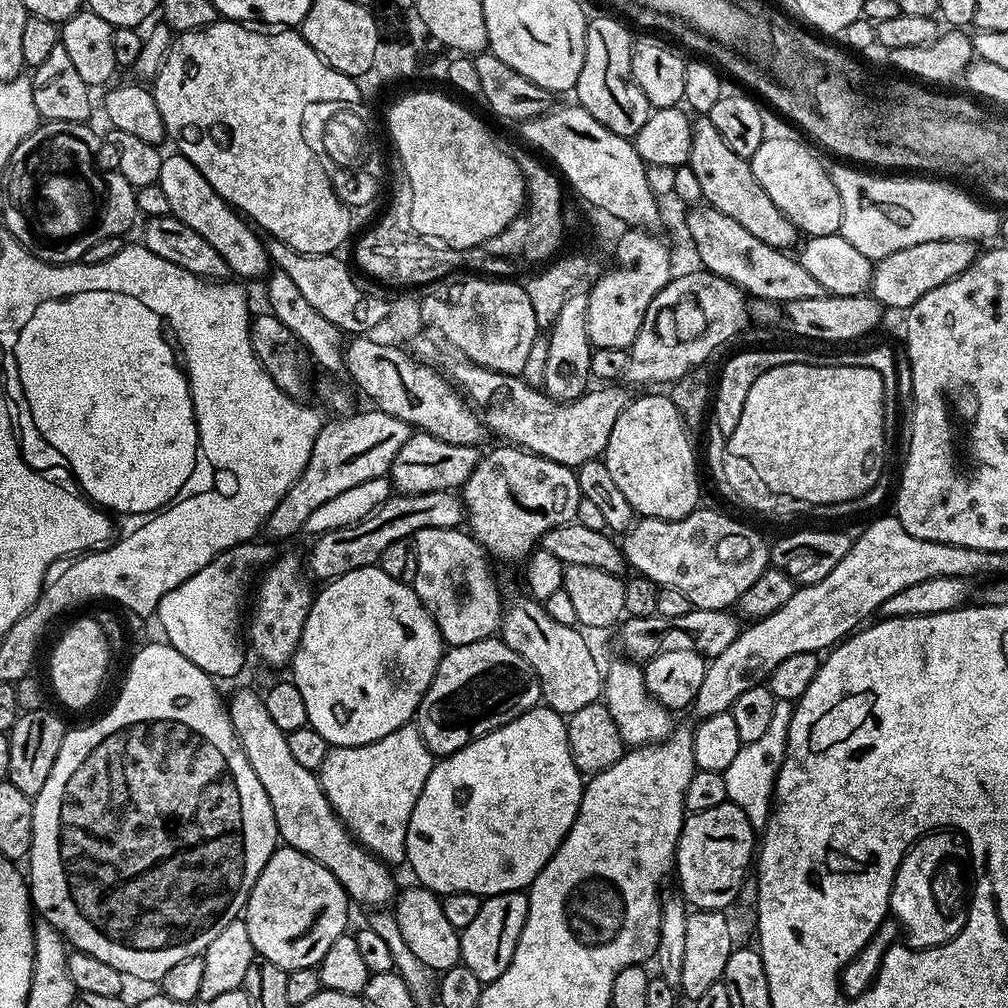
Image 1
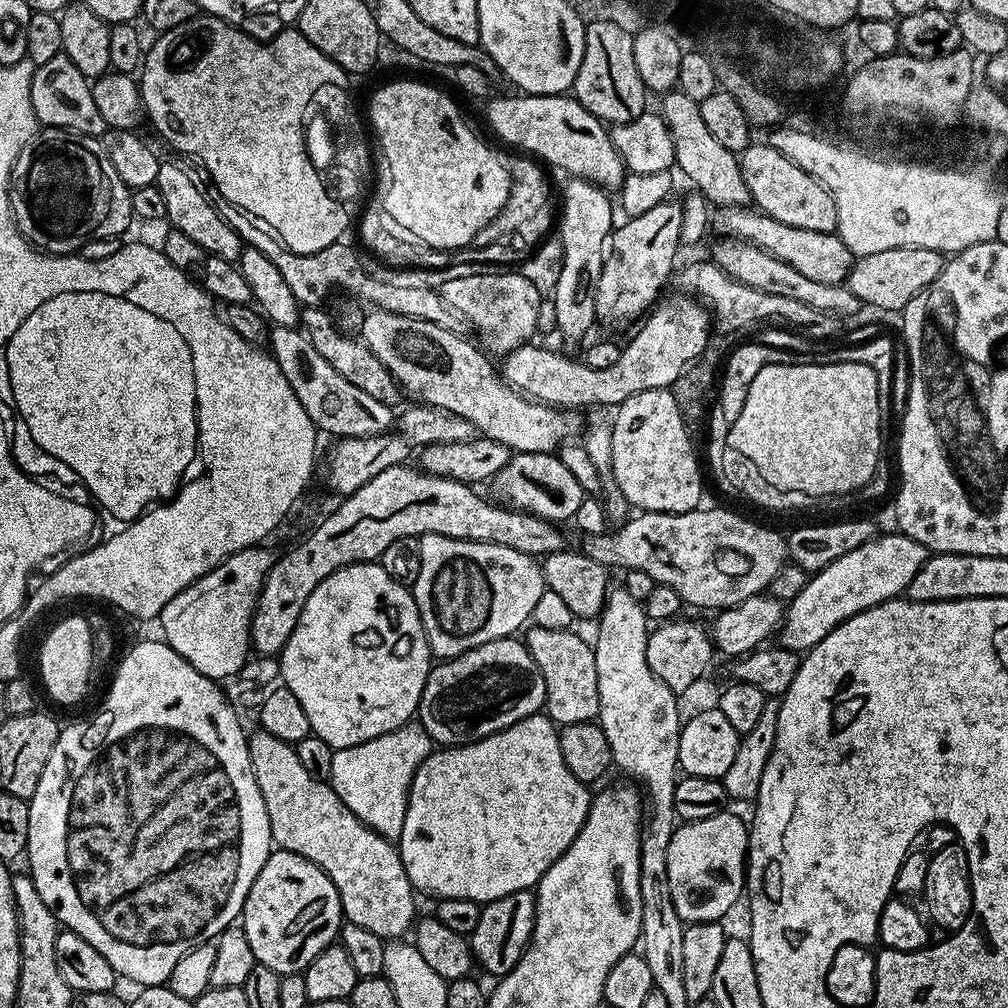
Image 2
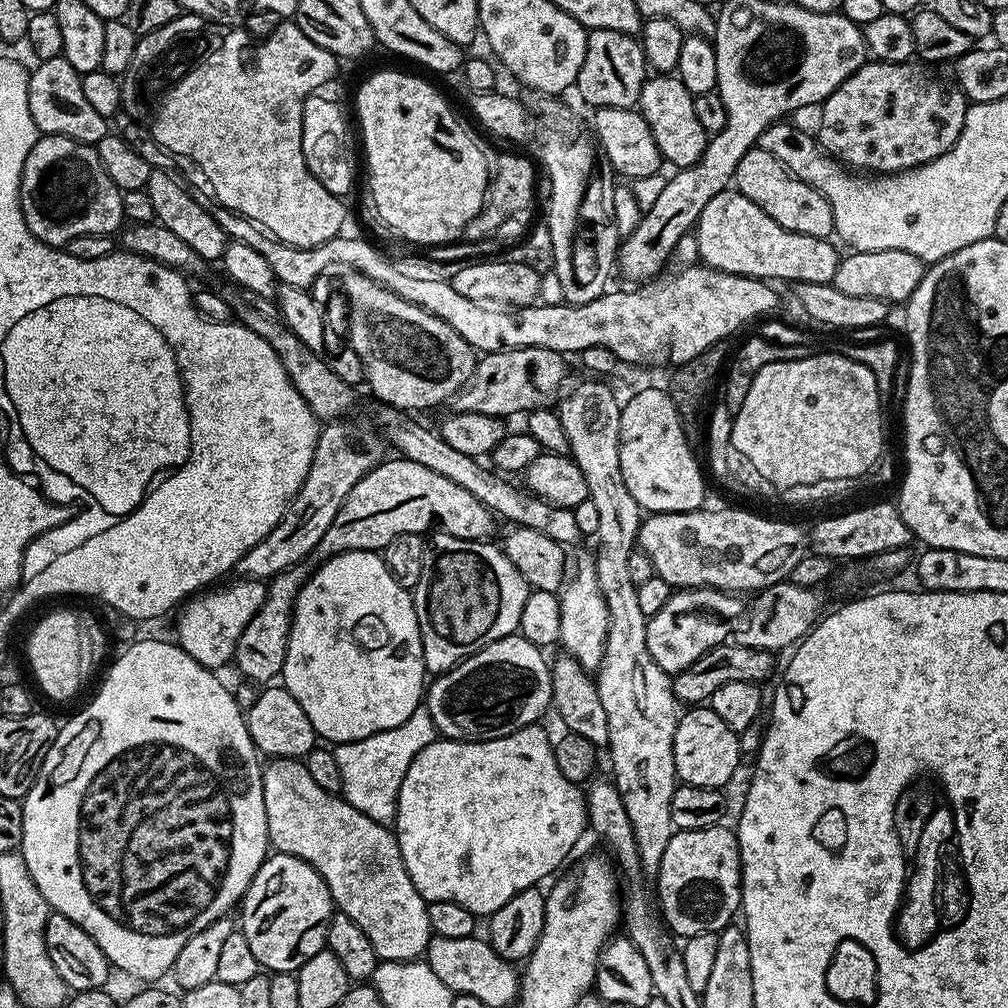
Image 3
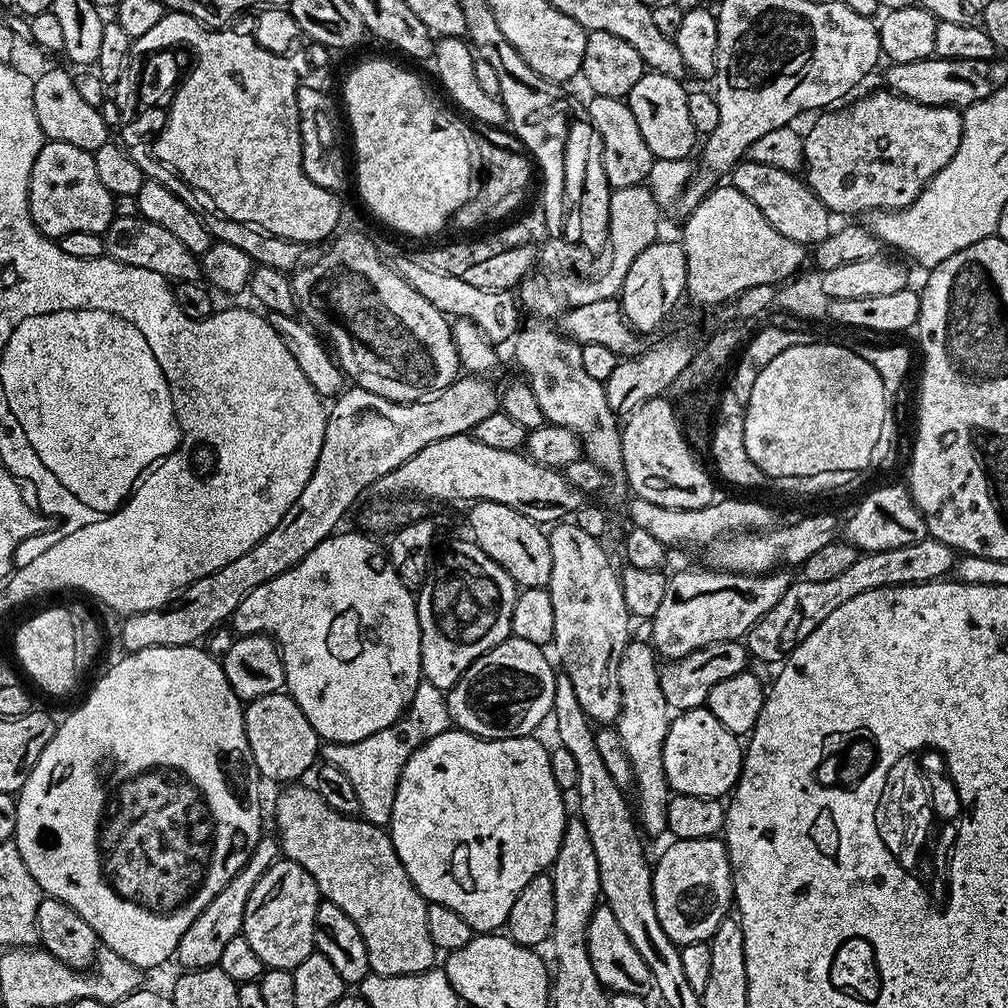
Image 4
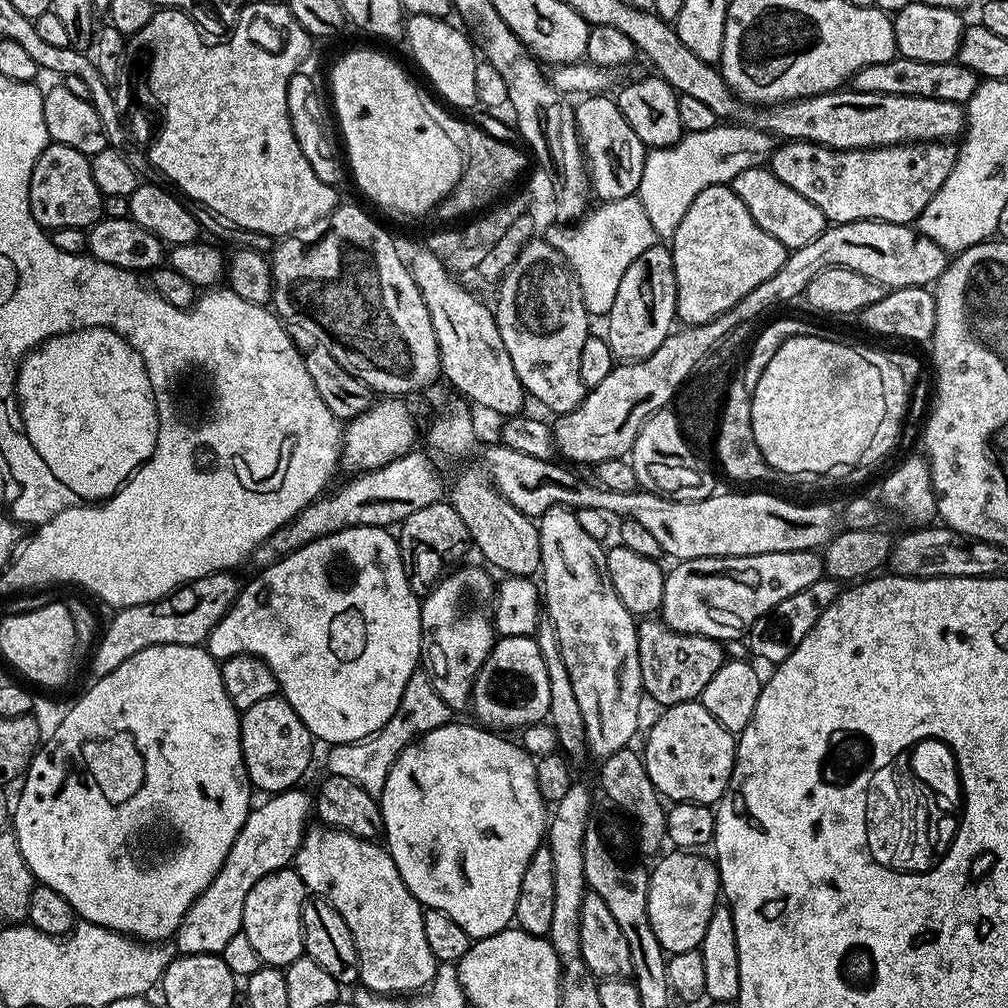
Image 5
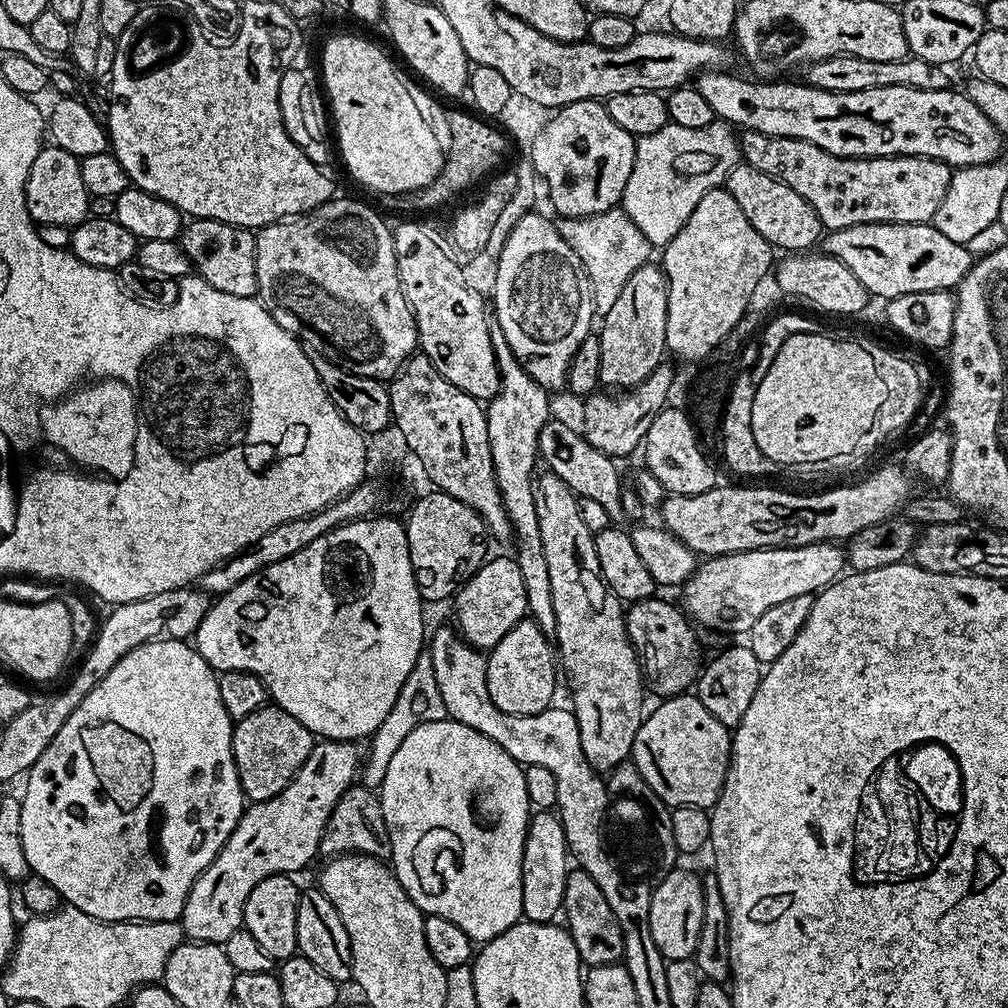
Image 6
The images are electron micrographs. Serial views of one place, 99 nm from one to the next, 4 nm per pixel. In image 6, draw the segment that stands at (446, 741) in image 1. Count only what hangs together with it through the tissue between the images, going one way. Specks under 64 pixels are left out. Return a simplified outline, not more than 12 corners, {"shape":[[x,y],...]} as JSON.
{"shape":[[535,620],[487,653],[488,693],[506,714],[553,703],[558,660]]}

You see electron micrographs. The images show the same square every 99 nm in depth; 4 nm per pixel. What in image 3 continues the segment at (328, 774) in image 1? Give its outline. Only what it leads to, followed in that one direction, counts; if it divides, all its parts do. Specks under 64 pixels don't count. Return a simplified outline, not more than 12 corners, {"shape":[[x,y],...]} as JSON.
{"shape":[[421,706],[402,726],[336,744],[344,799],[391,825],[418,750],[437,738]]}

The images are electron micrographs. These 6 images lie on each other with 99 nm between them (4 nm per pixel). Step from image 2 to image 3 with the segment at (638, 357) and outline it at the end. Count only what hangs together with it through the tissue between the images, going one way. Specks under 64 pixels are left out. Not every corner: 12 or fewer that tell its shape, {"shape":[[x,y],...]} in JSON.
{"shape":[[485,352],[453,413],[509,418],[561,399],[565,357]]}

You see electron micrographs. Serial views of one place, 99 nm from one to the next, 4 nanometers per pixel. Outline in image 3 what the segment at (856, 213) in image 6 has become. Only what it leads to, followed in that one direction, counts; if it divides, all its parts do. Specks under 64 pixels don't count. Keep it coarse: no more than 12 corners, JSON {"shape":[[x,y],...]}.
{"shape":[[876,60],[819,109],[860,174],[946,154],[970,101],[920,62]]}

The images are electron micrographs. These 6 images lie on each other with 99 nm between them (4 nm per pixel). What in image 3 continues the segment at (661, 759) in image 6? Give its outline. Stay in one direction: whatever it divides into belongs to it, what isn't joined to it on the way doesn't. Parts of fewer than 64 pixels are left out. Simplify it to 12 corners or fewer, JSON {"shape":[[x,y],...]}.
{"shape":[[711,706],[674,730],[681,784],[723,789],[742,763],[740,737]]}

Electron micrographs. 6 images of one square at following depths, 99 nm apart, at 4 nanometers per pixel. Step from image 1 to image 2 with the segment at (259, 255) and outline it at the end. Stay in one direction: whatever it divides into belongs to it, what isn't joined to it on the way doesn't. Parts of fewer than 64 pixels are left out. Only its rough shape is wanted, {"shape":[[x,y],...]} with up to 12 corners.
{"shape":[[161,163],[167,223],[209,257],[239,261],[240,235],[186,169]]}

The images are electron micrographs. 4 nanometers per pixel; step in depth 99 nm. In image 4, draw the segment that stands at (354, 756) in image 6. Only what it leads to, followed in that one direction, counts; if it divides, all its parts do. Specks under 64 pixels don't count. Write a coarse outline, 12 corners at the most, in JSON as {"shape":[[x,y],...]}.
{"shape":[[261,838],[244,869],[194,918],[174,957],[181,969],[219,965],[241,935],[246,902],[280,855]]}

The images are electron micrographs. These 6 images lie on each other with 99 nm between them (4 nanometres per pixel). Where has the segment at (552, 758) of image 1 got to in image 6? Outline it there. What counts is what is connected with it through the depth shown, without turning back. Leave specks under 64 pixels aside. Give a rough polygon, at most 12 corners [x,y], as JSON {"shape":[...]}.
{"shape":[[453,720],[378,789],[398,882],[473,942],[519,924],[520,761]]}

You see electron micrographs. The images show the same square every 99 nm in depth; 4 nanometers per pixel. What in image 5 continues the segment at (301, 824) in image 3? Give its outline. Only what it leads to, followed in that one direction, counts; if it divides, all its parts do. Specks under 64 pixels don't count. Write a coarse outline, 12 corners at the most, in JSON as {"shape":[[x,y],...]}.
{"shape":[[312,826],[294,867],[342,914],[359,983],[415,994],[438,962],[383,843]]}

